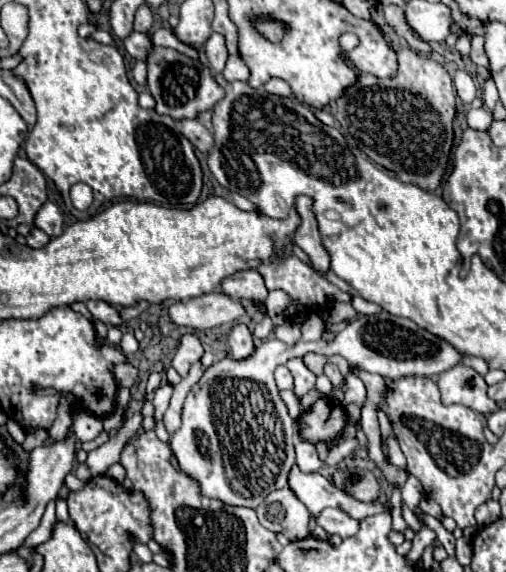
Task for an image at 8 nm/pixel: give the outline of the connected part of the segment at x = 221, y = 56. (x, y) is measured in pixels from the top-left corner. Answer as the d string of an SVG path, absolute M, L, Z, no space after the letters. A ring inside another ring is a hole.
M213 33L213 35L207 39L207 43L205 43L205 55L207 55L209 65L211 65L213 71L223 71L223 67L225 67L225 63L227 63L227 57L229 57L223 35Z

